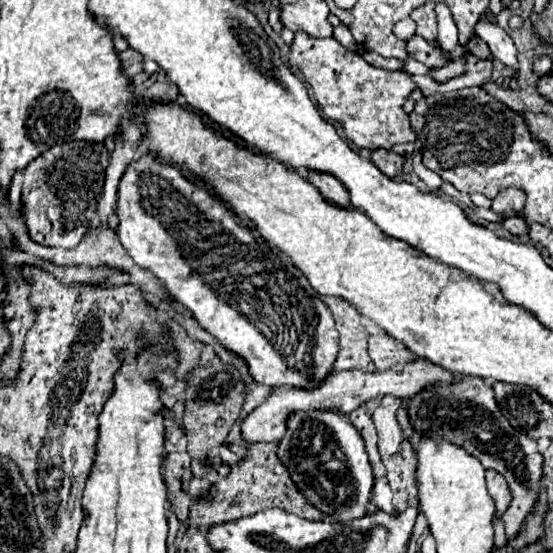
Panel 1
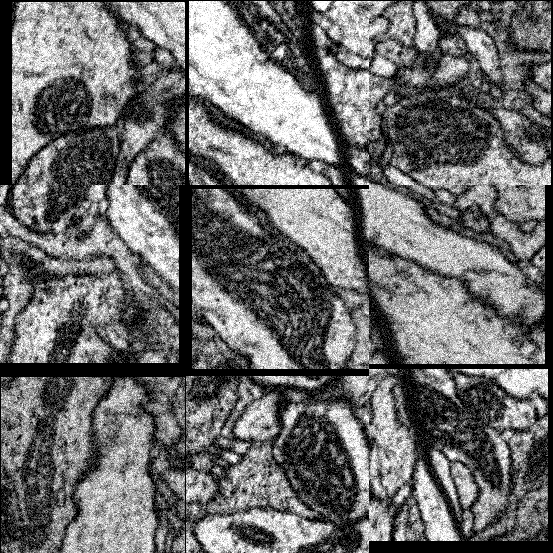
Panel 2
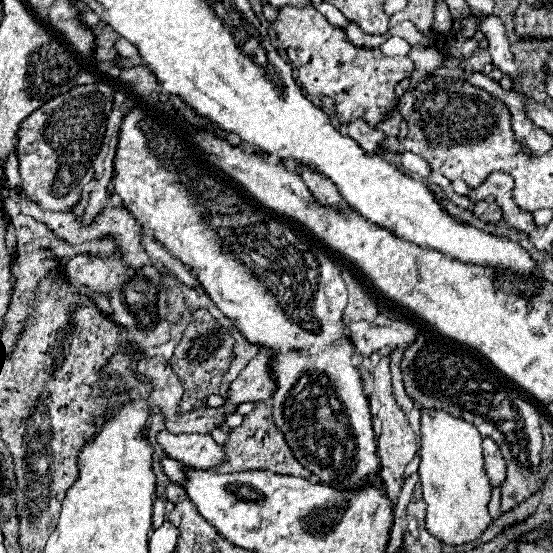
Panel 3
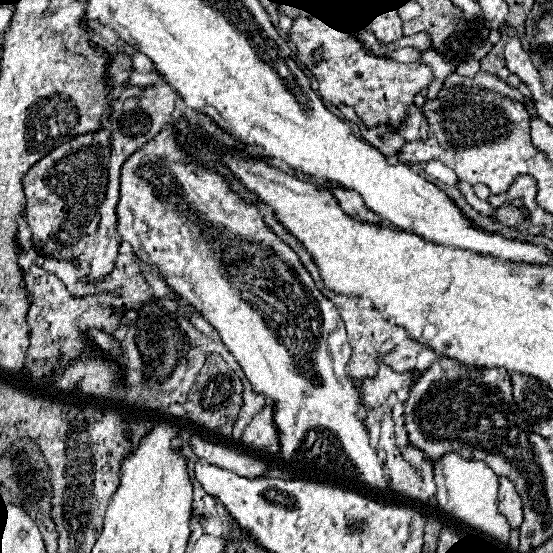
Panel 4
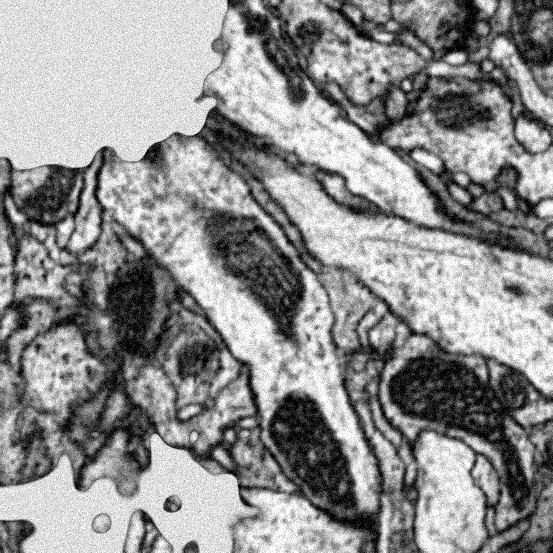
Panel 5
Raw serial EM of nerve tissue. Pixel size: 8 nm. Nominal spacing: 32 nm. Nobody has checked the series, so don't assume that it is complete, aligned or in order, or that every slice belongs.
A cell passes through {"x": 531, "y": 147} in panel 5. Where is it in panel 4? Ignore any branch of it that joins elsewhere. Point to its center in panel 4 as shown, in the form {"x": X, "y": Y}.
{"x": 548, "y": 141}

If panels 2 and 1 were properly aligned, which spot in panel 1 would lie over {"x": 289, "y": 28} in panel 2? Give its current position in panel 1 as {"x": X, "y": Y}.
{"x": 273, "y": 41}

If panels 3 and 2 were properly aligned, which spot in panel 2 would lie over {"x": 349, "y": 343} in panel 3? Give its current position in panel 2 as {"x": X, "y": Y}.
{"x": 350, "y": 390}

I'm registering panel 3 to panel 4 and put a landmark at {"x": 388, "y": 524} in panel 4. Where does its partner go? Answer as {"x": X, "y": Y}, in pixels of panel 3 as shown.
{"x": 352, "y": 521}

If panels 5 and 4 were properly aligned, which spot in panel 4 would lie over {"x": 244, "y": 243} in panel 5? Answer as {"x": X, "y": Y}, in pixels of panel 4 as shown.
{"x": 262, "y": 272}

